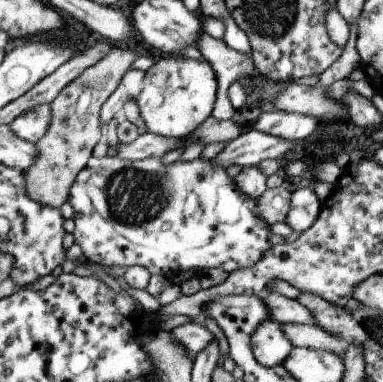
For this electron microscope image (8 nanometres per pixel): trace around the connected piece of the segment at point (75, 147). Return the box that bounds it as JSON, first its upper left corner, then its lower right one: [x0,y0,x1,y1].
[23,47,137,209]

